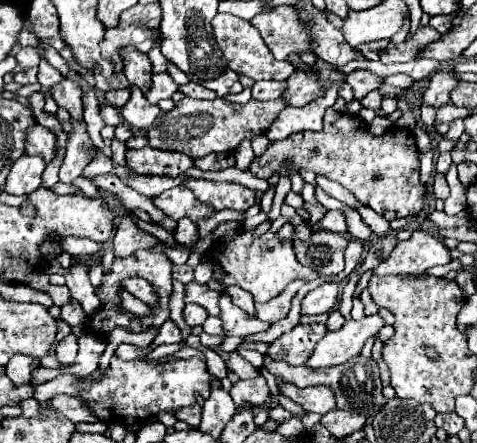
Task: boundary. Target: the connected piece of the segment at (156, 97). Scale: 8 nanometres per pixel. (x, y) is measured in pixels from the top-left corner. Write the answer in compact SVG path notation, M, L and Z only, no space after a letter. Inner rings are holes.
M169 73L153 75L153 85L151 91L147 93L147 99L151 105L157 105L161 99L171 99L171 95L177 91L177 83L171 79Z

